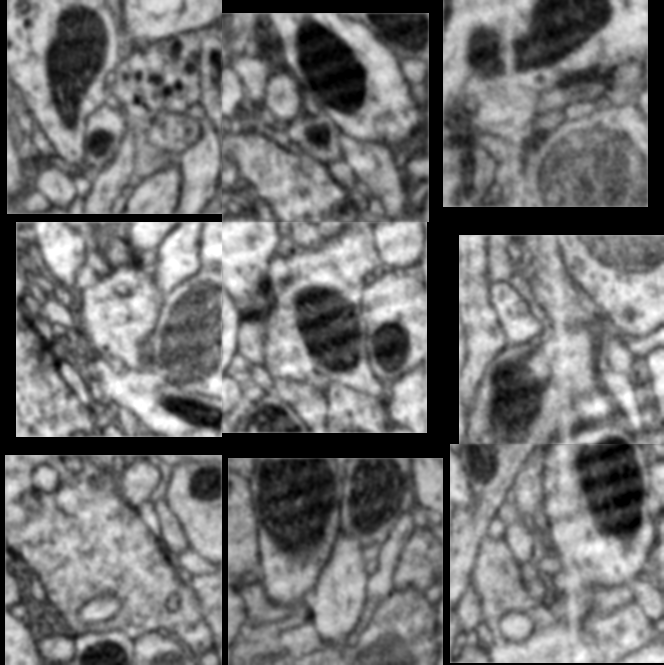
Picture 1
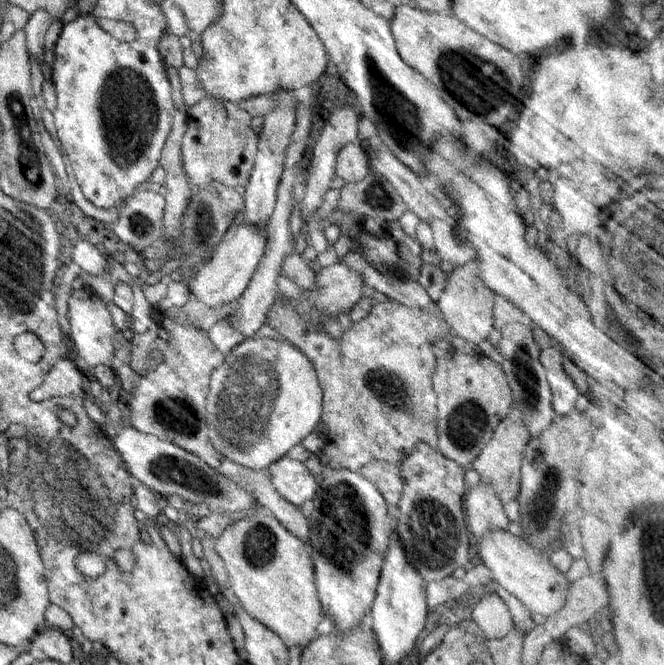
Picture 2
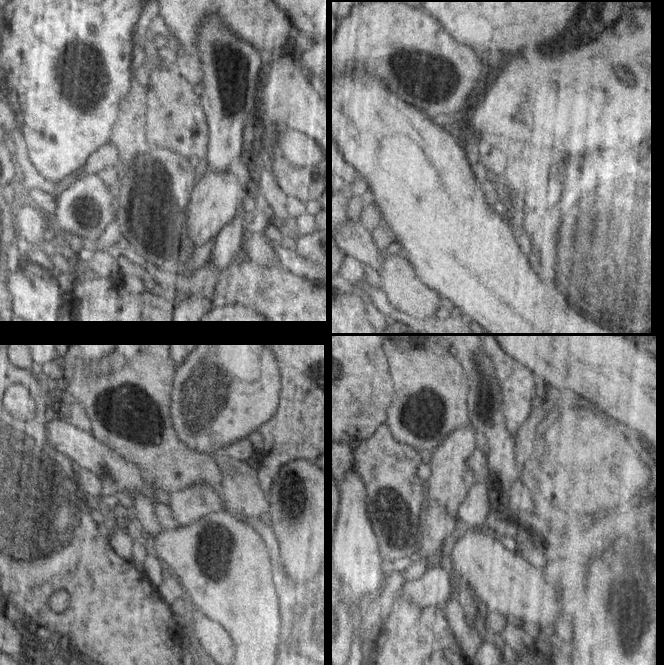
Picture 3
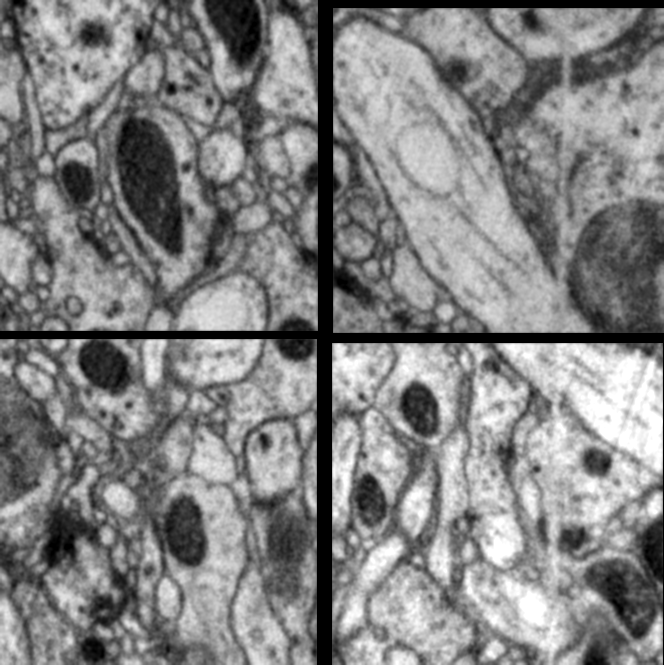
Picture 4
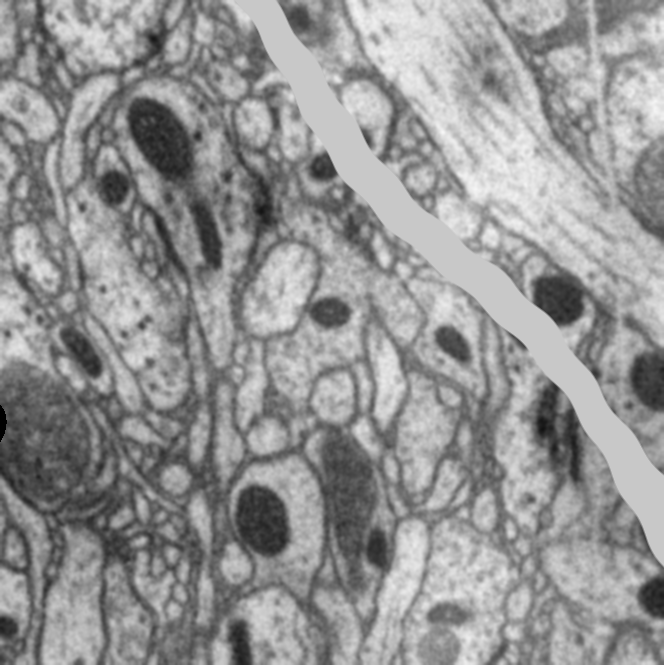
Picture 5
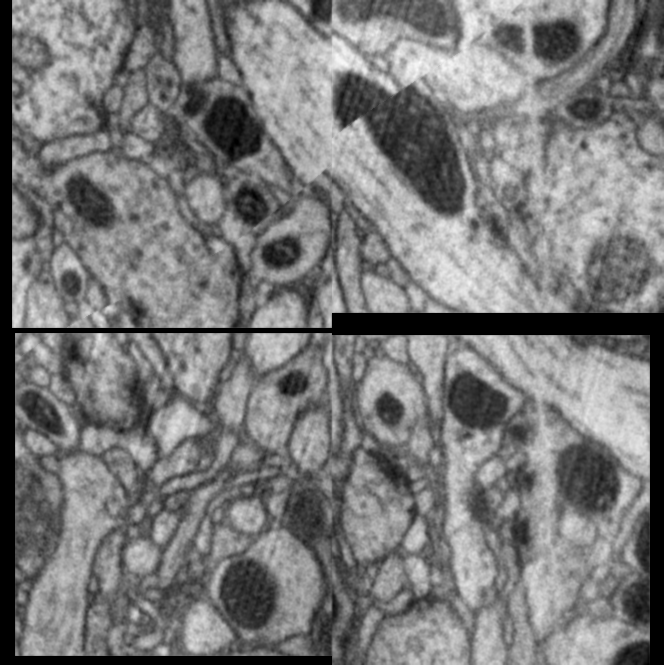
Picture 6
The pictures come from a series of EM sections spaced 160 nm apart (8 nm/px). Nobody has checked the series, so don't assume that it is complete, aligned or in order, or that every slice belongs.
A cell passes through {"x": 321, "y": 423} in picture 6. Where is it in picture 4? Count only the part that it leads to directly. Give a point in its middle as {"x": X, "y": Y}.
{"x": 274, "y": 462}

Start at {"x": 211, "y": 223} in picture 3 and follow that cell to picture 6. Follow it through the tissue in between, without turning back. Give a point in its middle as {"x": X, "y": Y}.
{"x": 206, "y": 195}

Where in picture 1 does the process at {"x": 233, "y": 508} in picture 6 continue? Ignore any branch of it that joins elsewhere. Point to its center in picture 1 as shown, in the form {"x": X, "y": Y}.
{"x": 223, "y": 398}

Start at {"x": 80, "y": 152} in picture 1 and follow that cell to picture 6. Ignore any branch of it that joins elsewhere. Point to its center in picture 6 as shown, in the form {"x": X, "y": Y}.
{"x": 87, "y": 35}

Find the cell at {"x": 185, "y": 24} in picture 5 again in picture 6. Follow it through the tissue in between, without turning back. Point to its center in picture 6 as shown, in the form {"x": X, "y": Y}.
{"x": 136, "y": 98}

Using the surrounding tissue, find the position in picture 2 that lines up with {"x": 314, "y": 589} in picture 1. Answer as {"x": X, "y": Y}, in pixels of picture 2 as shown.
{"x": 371, "y": 646}

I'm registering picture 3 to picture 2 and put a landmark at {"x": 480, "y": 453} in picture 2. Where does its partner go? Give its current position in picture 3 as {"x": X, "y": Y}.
{"x": 437, "y": 445}

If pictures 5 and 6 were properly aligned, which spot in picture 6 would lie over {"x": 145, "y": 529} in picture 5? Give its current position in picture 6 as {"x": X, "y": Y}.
{"x": 123, "y": 605}

